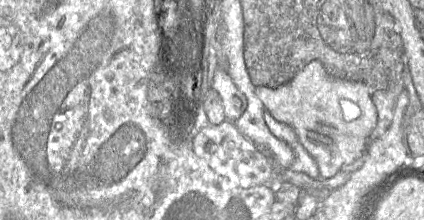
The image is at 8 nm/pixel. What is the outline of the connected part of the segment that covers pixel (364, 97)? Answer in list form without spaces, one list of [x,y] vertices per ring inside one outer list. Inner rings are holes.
[[[317,60],[285,84],[276,88],[258,86],[255,93],[275,120],[294,129],[302,146],[316,161],[322,179],[333,177],[360,157],[377,124],[377,110],[370,89],[361,82],[330,76]]]

